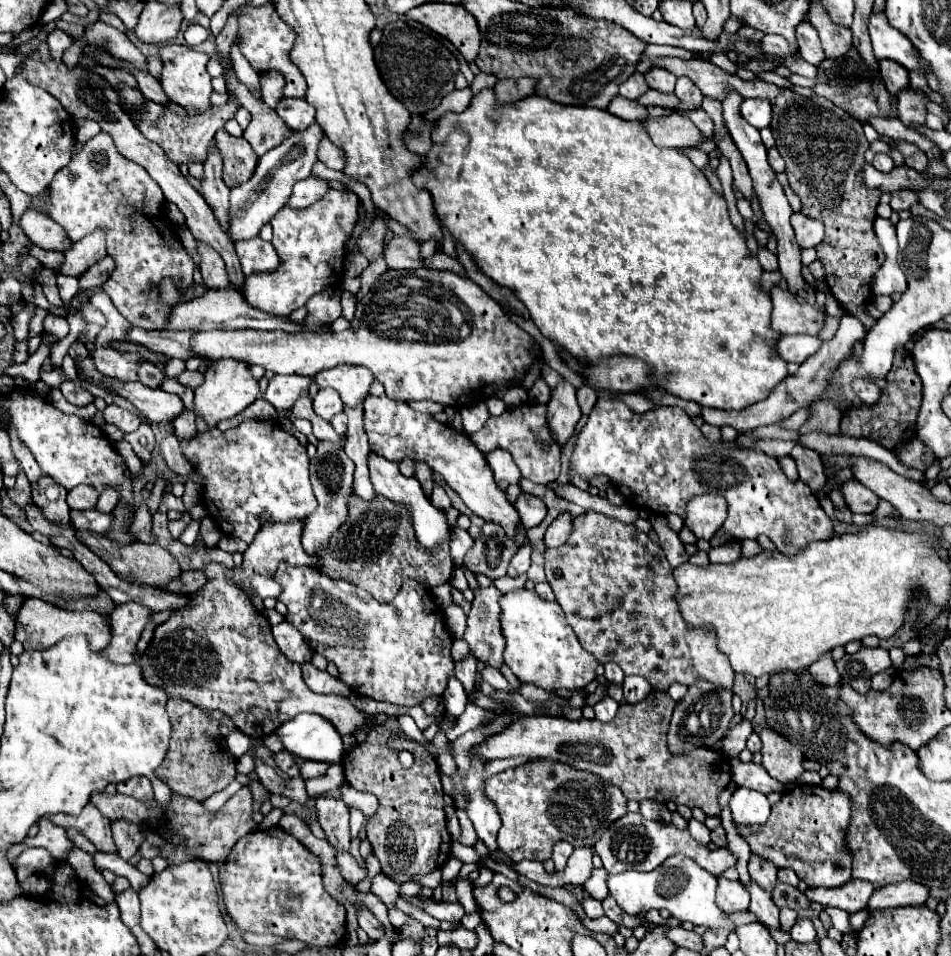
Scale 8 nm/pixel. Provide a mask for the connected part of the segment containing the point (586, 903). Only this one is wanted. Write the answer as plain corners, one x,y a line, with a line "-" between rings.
588,895
584,897
582,907
584,907
584,913
586,913
588,917
602,917
602,915
604,915
604,911
602,911
602,903
596,901
596,899
592,899
592,897
588,897

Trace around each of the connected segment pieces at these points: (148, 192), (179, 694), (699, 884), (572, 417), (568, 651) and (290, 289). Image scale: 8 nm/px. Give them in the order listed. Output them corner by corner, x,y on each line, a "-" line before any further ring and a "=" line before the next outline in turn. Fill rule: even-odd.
98,133
72,157
70,165
56,173
44,209
44,213
66,231
72,243
94,229
106,233
106,253
114,259
116,267
100,289
106,291
114,307
132,325
150,331
162,329
162,321
166,321
166,313
172,309
172,305
160,299
152,301
148,297
150,289
160,291
162,279
170,277
176,289
186,293
192,287
194,273
192,257
184,251
178,229
160,213
160,199
164,199
164,195
156,181
150,179
140,165
122,157
108,133
=
208,563
204,571
208,575
208,583
192,595
194,603
190,605
190,609
182,609
170,615
168,621
158,625
148,649
140,653
138,667
142,669
142,675
146,677
146,681
150,681
150,685
160,685
162,689
166,689
170,699
182,699
200,709
222,711
236,725
236,729
254,739
268,737
278,729
278,725
290,721
298,713
318,713
326,717
330,723
334,723
340,735
370,731
378,725
368,713
356,709
346,697
312,693
302,679
300,665
290,663
280,653
272,637
268,619
254,609
252,601
246,597
244,591
226,581
224,573
228,569
220,563
=
676,853
674,857
666,859
664,865
650,873
638,873
638,871
626,871
618,875
608,877
608,889
610,895
618,901
622,911
628,915
638,915
646,913
650,909
668,909
672,917
680,921
690,921
694,925
708,925
710,929
718,929
724,925
736,927
722,909
714,903
714,893
716,893
716,877
702,869
696,861
690,861
686,855
-
676,877
682,881
678,883
=
562,381
550,397
548,403
548,431
552,433
552,439
564,447
568,443
568,439
574,433
576,423
580,421
582,413
576,401
576,389
568,383
=
524,587
510,591
502,595
500,601
500,629
506,639
504,661
522,683
536,685
544,691
560,687
574,691
594,681
598,661
578,643
576,633
566,623
564,611
556,601
550,603
538,597
536,591
528,591
=
330,189
320,201
306,209
282,207
270,221
274,237
272,245
280,257
280,267
274,273
246,277
246,301
270,315
288,317
306,301
342,281
342,259
346,241
358,221
358,195
352,191

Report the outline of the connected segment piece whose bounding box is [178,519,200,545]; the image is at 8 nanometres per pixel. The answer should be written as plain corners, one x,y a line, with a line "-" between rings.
194,521
184,529
184,532
178,538
184,545
192,545
192,541
196,541
196,535
198,535
198,529
200,529
200,521

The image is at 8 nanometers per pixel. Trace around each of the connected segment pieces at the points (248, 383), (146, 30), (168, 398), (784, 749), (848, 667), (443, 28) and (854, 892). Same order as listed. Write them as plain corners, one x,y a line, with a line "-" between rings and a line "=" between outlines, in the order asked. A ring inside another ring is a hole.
214,361
204,373
204,383
194,389
194,403
204,421
210,427
216,427
222,419
230,419
254,403
258,393
258,379
252,375
250,365
242,365
242,361
=
148,1
134,33
144,43
166,43
176,37
182,21
184,17
180,5
162,5
160,1
=
90,357
80,361
80,365
88,377
94,377
94,379
98,377
98,379
102,379
102,383
108,383
110,387
114,387
118,391
118,395
128,399
152,423
174,421
174,417
178,417
178,413
184,411
184,403
178,395
166,393
162,389
150,389
142,383
118,383
114,379
108,379
96,371
94,361
=
758,727
756,729
758,737
762,739
762,765
764,769
776,779
786,783
796,781
804,769
802,769
802,759
804,755
800,749
790,745
784,737
780,737
776,731
768,727
=
862,647
854,655
846,653
840,661
836,661
836,667
842,681
850,683
854,691
862,693
862,691
870,691
872,675
890,669
892,661
888,657
888,651
882,647
876,647
876,649
=
426,3
410,9
406,17
430,27
434,33
448,39
462,53
466,61
476,59
480,47
478,23
462,5
=
852,879
846,885
834,887
834,889
830,889
830,887
806,889
804,895
810,901
816,901
816,903
822,903
828,907
838,907
838,909
844,909
846,913
856,913
860,909
866,909
868,899
872,897
872,891
874,891
872,885

